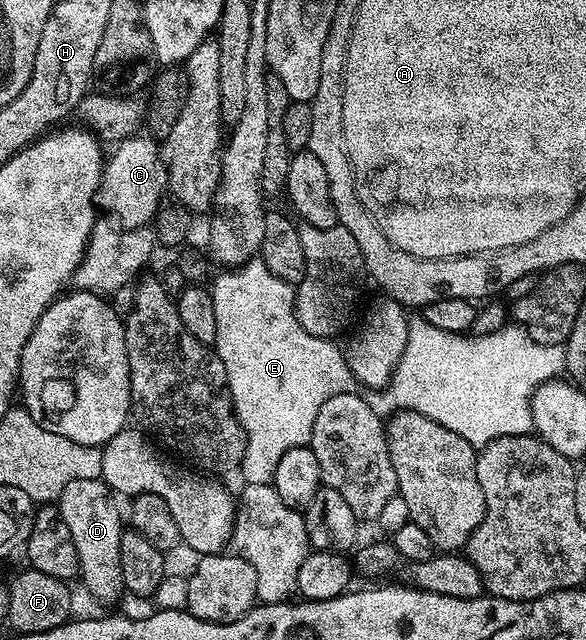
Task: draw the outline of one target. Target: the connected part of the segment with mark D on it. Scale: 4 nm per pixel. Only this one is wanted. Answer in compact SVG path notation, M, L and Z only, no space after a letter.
M101 479L73 480L58 499L60 516L70 529L78 552L80 582L89 594L100 602L110 604L123 595L121 570L121 534L124 525L113 502L111 491Z

